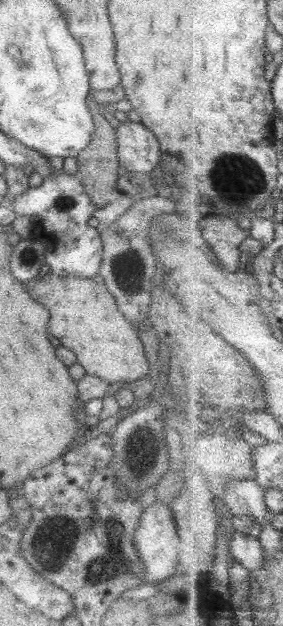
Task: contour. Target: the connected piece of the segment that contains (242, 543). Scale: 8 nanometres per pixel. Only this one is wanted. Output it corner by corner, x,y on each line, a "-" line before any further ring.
237,531
228,549
236,561
249,571
258,571
265,566
265,551
257,537

